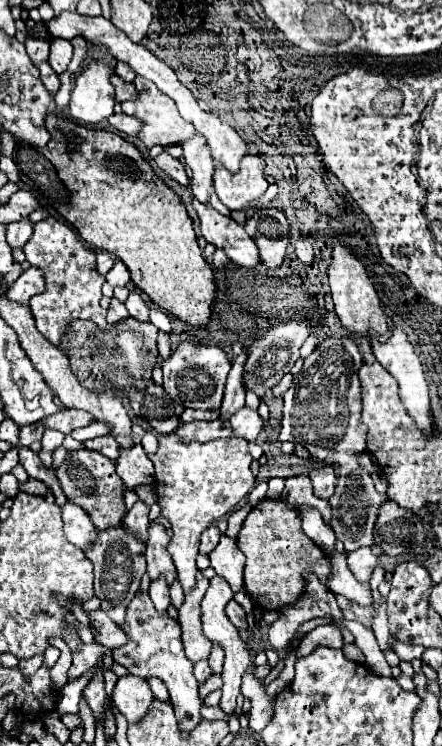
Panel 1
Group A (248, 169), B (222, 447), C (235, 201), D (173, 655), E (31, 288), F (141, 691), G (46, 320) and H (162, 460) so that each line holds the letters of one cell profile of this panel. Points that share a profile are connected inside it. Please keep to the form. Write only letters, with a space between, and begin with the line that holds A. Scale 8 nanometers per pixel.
A C
B H
D
E
F
G

